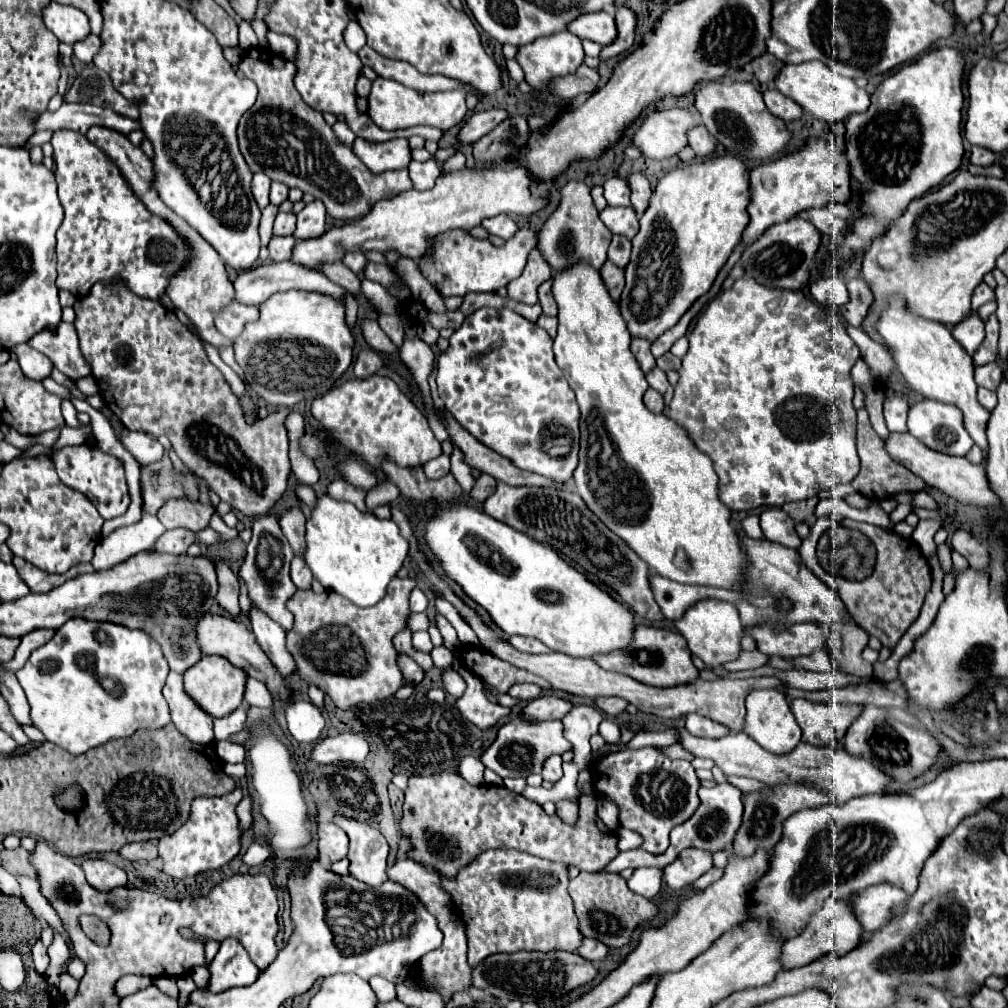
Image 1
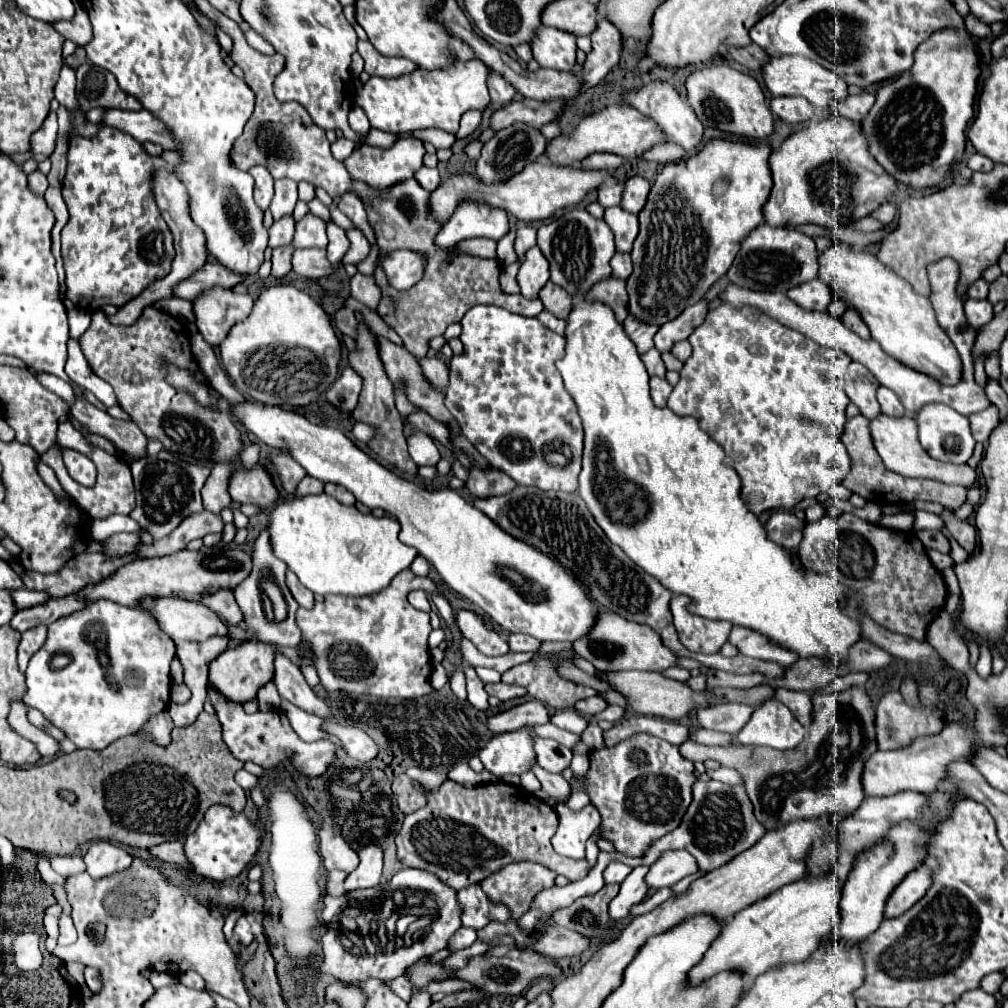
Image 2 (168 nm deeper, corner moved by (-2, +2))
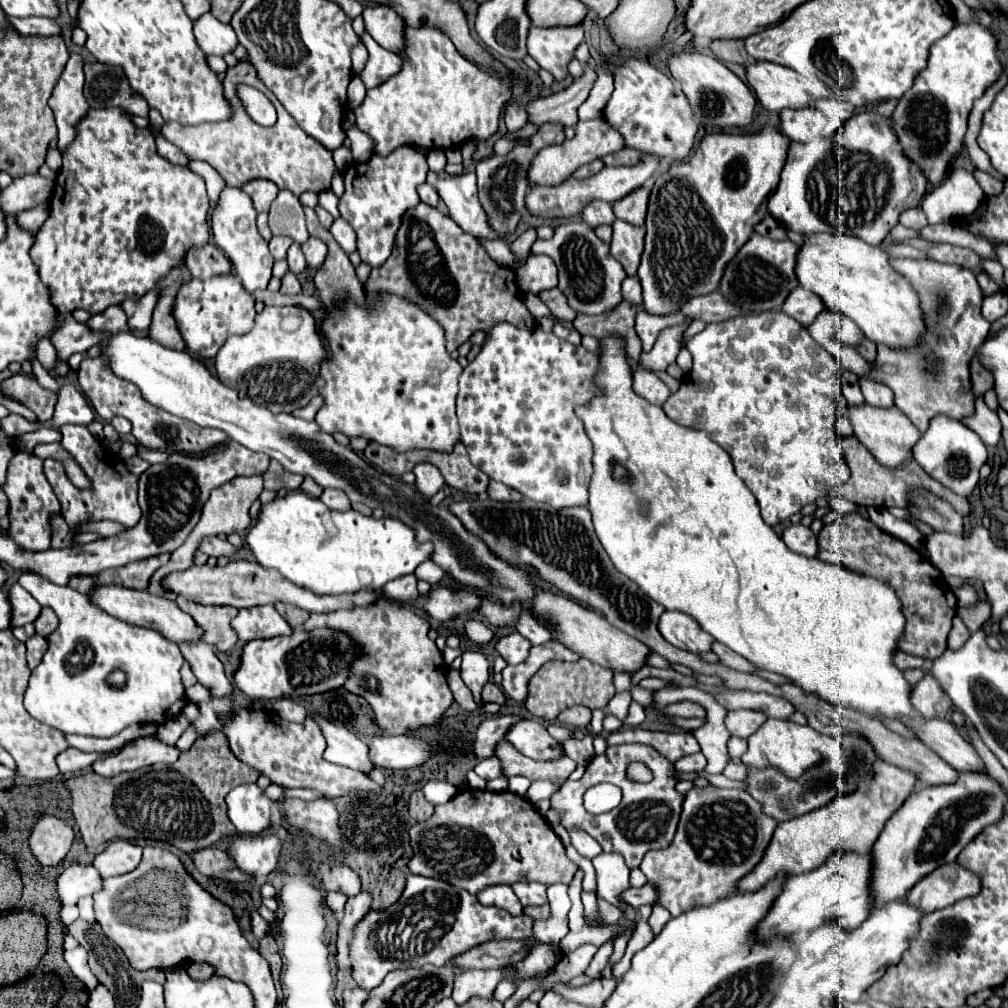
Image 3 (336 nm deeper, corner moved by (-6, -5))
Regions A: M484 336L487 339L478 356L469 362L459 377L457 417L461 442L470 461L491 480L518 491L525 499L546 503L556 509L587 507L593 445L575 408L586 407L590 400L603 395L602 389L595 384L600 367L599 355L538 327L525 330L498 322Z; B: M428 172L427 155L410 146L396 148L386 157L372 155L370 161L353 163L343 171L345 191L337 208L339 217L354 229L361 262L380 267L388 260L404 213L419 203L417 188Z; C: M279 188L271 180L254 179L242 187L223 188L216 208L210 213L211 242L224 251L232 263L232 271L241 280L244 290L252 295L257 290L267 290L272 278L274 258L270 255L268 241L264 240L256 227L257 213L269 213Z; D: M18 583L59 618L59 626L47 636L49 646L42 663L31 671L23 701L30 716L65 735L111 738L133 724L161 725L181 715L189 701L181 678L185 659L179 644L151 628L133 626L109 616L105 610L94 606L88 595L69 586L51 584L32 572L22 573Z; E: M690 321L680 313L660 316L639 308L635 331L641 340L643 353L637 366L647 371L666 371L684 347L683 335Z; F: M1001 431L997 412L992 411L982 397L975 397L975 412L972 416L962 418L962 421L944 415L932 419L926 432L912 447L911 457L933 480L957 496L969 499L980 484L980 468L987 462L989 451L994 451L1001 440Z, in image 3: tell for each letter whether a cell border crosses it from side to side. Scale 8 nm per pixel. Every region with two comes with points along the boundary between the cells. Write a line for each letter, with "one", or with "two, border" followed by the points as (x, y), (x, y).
A: one
B: one
C: two, border (239, 189), (248, 196), (256, 213)
D: one
E: two, border (686, 320), (679, 324), (664, 327), (657, 335), (652, 347), (643, 353)
F: two, border (960, 421), (976, 435), (989, 450)

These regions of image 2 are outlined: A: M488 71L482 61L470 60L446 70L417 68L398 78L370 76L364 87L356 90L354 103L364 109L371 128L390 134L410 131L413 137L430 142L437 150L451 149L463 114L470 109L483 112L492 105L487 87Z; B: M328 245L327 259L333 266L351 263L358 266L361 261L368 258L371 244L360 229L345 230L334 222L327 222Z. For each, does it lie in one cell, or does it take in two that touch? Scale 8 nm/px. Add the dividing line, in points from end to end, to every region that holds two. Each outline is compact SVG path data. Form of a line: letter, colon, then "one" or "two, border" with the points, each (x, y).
A: two, border (411, 132), (418, 128), (438, 127), (453, 134)
B: two, border (346, 230), (345, 234), (350, 243), (341, 258), (343, 262)

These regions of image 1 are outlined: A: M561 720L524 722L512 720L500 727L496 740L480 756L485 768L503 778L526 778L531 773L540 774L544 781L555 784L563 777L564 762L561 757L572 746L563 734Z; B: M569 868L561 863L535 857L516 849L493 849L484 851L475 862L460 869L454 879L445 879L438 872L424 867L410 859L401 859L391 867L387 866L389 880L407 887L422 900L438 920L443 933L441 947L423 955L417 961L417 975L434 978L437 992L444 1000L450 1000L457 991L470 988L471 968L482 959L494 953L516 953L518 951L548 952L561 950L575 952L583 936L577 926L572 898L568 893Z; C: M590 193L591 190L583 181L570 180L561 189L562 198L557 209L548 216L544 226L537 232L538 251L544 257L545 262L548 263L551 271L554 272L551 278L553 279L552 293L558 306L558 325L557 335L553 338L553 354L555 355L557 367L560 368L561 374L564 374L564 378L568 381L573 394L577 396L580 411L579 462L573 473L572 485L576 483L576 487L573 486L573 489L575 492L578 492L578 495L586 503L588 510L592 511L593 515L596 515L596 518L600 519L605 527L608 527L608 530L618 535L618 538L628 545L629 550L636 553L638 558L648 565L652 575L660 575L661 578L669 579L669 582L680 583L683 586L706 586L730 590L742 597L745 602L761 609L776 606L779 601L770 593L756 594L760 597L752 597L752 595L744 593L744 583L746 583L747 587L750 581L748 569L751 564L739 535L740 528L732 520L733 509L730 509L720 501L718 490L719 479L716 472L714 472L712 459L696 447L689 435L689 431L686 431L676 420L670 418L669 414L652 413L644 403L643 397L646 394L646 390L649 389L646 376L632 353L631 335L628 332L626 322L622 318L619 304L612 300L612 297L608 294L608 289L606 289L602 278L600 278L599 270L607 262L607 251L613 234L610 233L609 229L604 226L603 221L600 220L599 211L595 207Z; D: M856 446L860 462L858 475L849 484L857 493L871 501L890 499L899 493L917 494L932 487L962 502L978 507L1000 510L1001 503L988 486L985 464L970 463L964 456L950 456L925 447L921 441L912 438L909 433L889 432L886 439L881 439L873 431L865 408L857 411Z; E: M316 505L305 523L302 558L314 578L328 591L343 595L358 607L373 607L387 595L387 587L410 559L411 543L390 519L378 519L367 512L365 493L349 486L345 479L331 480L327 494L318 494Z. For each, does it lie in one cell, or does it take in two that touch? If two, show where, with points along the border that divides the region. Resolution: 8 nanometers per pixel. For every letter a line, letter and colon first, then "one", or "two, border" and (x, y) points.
A: two, border (560, 756), (557, 753), (550, 754), (543, 761), (540, 769), (541, 772)
B: two, border (440, 876), (441, 886), (450, 896), (455, 912), (464, 921), (466, 962), (470, 968)
C: two, border (598, 270), (590, 265), (575, 264), (554, 273)
D: two, border (883, 439), (885, 453), (893, 461), (900, 463), (913, 474), (919, 476), (929, 486)
E: two, border (327, 493), (337, 500), (349, 502), (366, 512)

